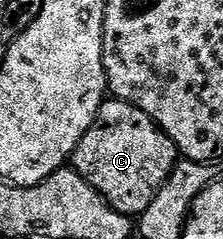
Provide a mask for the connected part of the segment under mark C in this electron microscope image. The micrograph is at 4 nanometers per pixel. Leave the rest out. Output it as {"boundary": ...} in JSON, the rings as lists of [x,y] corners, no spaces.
{"boundary":[[[110,98],[103,103],[95,124],[80,138],[72,167],[117,212],[137,218],[152,206],[152,198],[160,194],[160,186],[164,186],[179,159],[180,153],[172,138],[159,130],[148,114],[128,102]]]}

